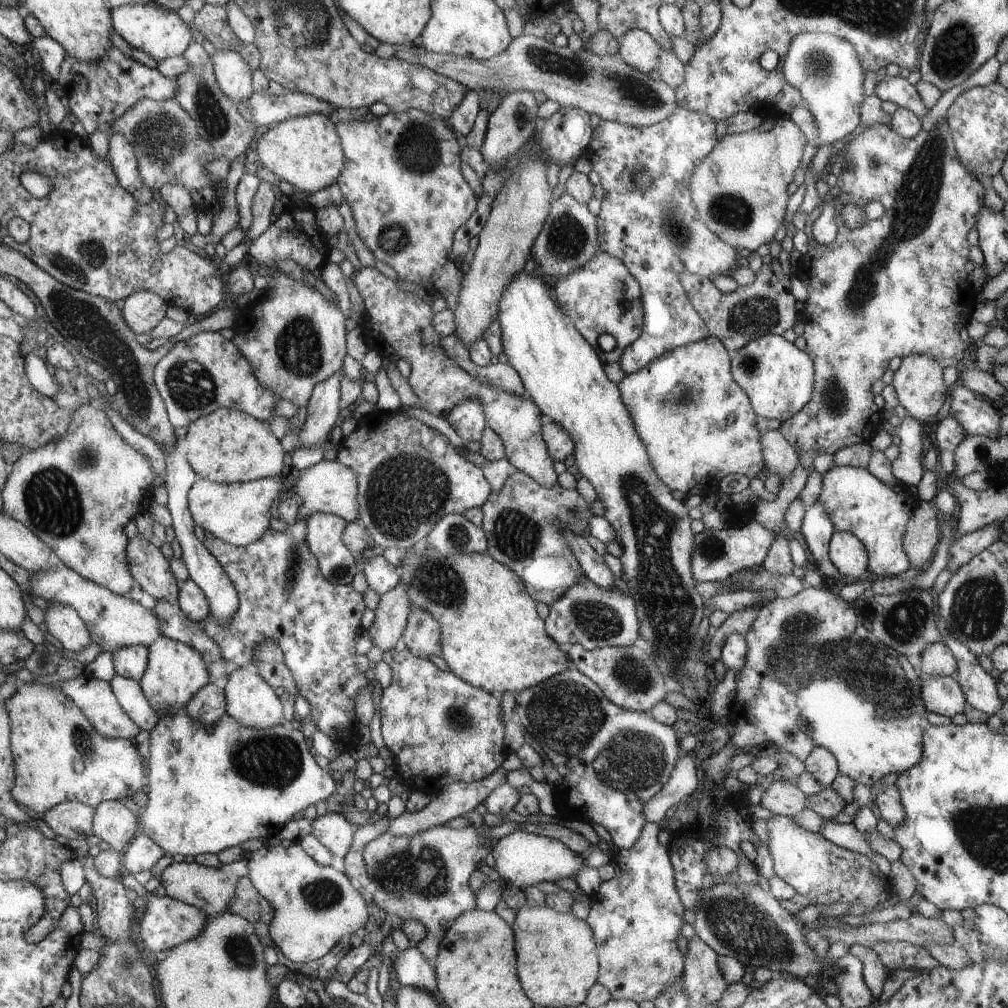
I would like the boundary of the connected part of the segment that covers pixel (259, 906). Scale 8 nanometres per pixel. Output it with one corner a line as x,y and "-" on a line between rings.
247,877
239,878
234,890
234,896
227,906
228,912
247,918
248,922
255,925
255,930
263,941
264,946
272,946
276,949
276,945
271,941
271,920
274,917
274,911
271,902
265,899
251,879

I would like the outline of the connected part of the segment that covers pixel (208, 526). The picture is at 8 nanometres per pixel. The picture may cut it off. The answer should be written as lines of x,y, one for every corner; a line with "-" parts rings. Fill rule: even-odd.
282,474
243,483
217,483
200,477
188,493
193,521
224,542
241,547
251,545
267,533
270,504
280,496

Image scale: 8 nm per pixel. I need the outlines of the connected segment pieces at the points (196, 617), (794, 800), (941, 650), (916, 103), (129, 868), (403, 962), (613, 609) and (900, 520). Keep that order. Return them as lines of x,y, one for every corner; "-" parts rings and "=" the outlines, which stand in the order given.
192,579
180,583
177,605
194,622
204,622
211,612
211,605
202,587
=
772,782
762,794
760,805
775,815
796,817
804,808
808,808
807,797
795,784
790,782
=
944,642
928,644
926,650
920,654
920,658
921,674
955,677
957,671
955,654
=
899,75
890,77
886,76
882,81
876,84
874,94
884,102
888,100
894,102
897,106
902,106
906,110
911,110
914,114
923,117
929,111
922,98
917,94
916,88
907,78
=
139,832
130,842
130,847
121,855
123,872
138,874
151,869
165,855
164,850
142,832
=
416,946
399,950
392,959
401,986
416,986
418,990
426,990
439,998
435,967
=
587,577
572,586
563,598
550,606
547,633
562,648
580,644
586,650
608,647
633,646
639,635
639,620
636,616
635,602
619,588
606,590
=
835,466
822,474
818,500
824,506
834,532
855,534
867,548
869,569
885,577
897,577
910,567
902,548
902,536
906,532
906,520
910,520
918,501
919,498
911,494
909,487
895,477
892,484
886,484
870,474
867,468
851,466

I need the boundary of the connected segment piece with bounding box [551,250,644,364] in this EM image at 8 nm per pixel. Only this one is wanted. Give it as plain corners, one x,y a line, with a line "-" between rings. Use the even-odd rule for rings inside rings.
599,250
590,262
580,266
580,270
574,270
566,278
559,278
559,281
551,287
555,301
563,307
568,318
576,322
576,326
580,326
580,334
584,334
584,338
588,338
592,346
598,346
597,340
601,334
610,334
614,337
616,345
610,352
596,348
605,364
619,362
624,350
634,344
640,336
644,324
644,312
640,300
642,290
639,281
621,259

